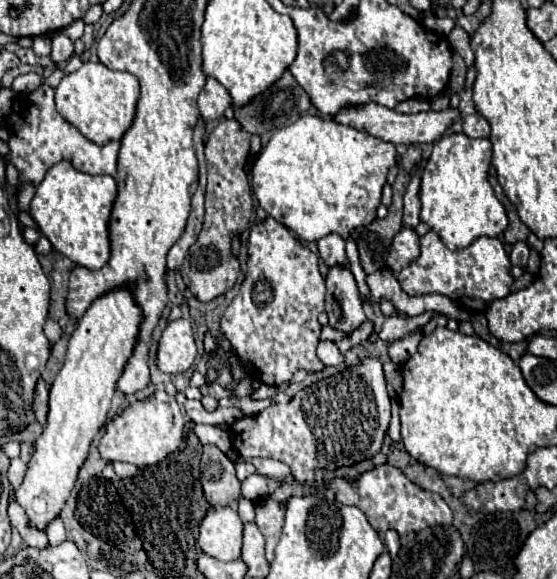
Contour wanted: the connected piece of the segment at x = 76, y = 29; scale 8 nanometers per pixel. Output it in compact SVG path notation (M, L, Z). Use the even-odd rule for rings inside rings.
M79 19L62 30L66 36L70 37L72 41L80 39L84 33L85 23L83 20Z

